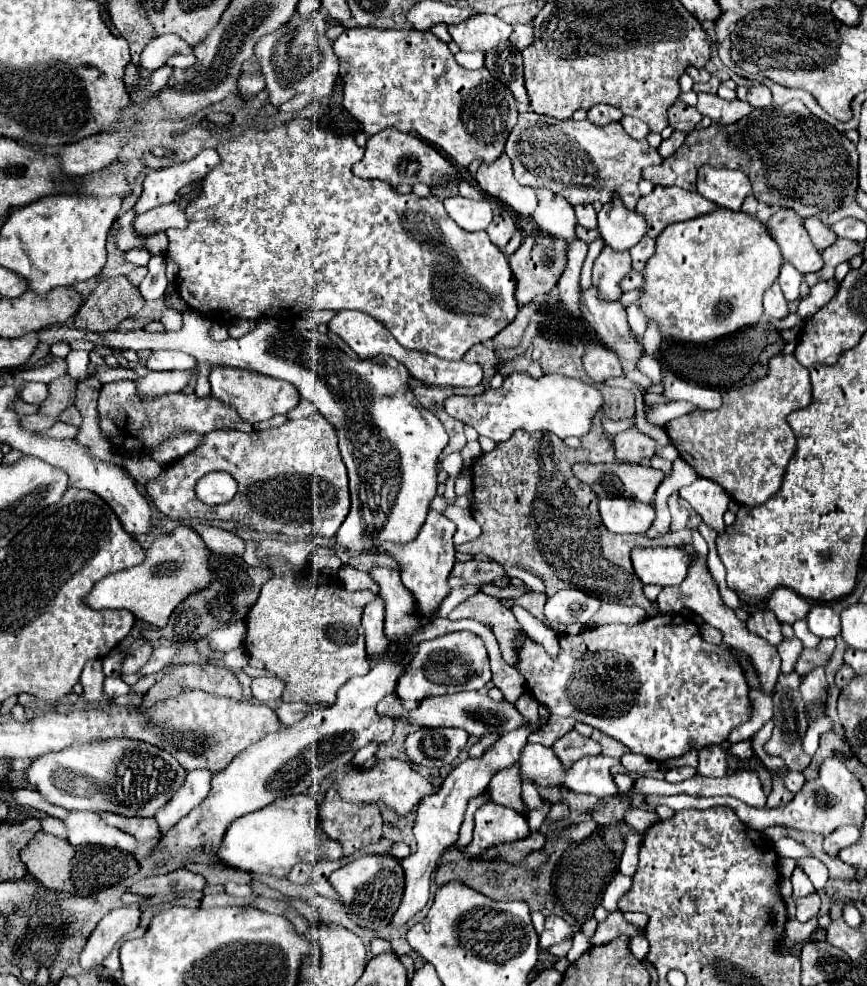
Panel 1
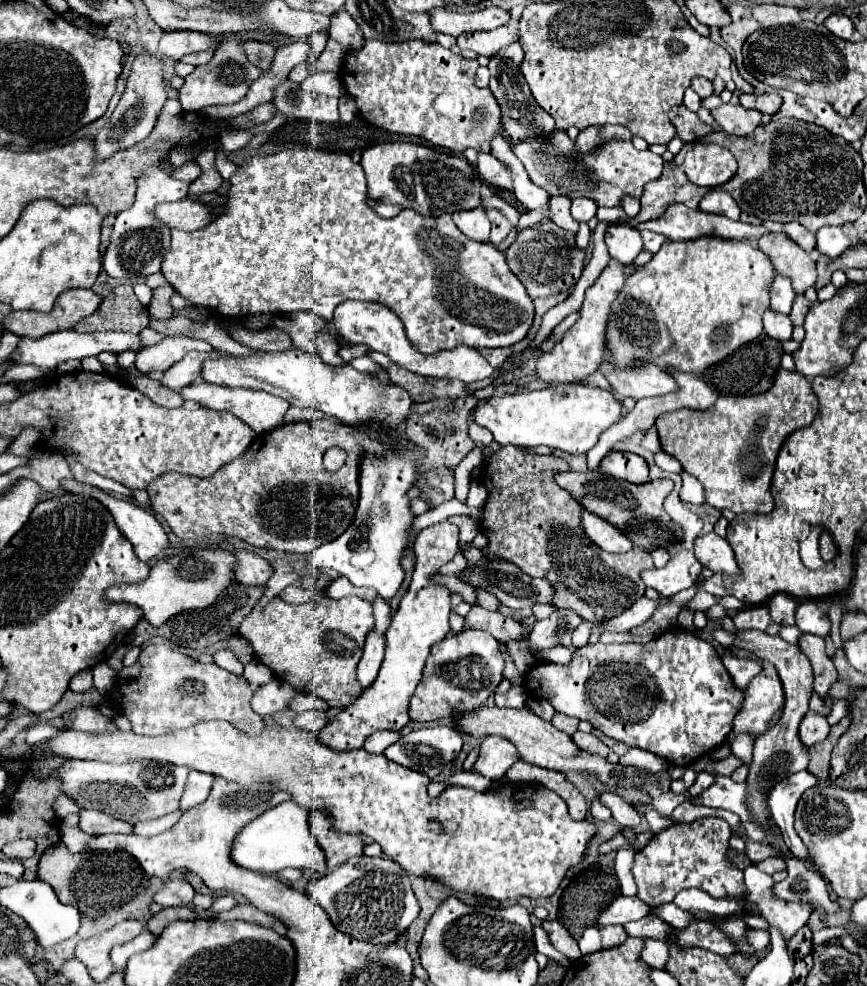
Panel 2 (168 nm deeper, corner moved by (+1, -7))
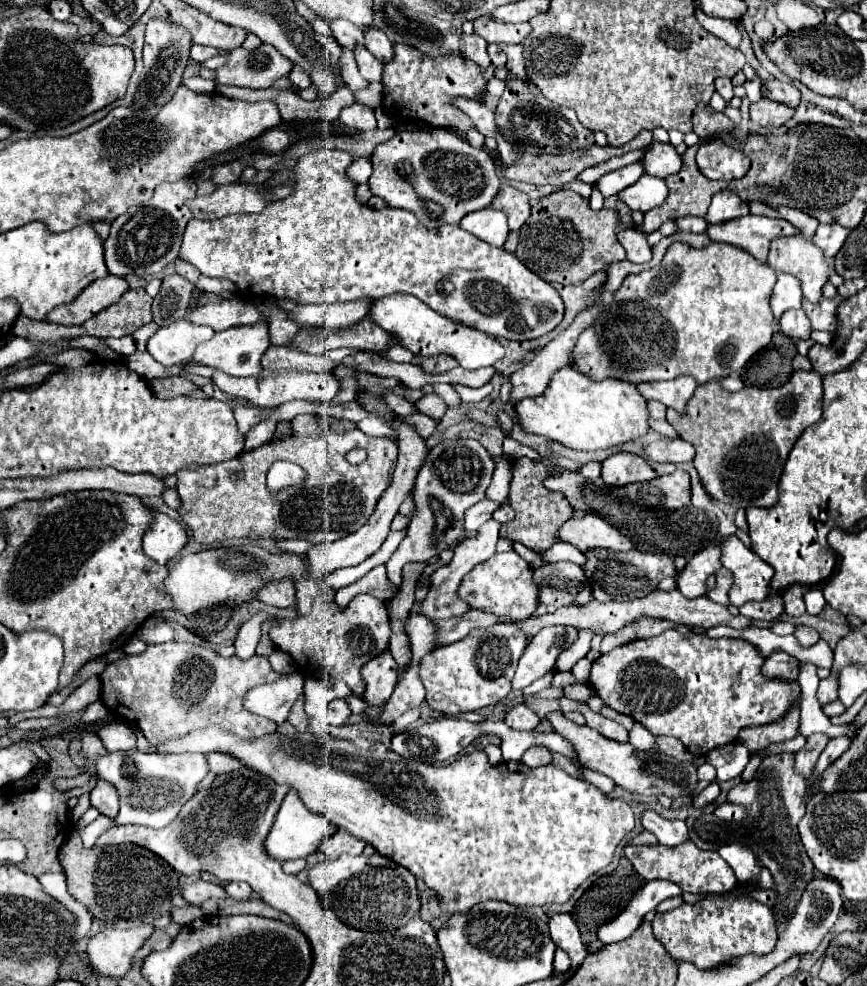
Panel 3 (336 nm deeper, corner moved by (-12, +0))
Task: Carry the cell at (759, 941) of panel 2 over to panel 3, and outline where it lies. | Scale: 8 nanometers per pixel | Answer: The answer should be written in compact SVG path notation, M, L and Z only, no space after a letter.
M759 865L759 875L727 893L709 893L695 905L681 905L673 911L657 913L653 919L653 937L661 941L673 961L693 963L697 969L717 969L735 957L755 953L771 953L777 943L775 915L767 905L751 897L753 889L771 889L771 873Z

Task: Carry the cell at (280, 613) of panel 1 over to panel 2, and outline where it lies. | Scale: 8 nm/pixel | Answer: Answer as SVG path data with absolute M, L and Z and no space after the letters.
M314 596L300 606L286 604L280 598L256 604L242 620L238 632L254 648L256 660L266 664L280 680L288 682L294 690L308 690L320 696L328 706L344 708L362 690L356 666L362 656L364 638L372 628L374 612L370 602L358 596L342 600Z

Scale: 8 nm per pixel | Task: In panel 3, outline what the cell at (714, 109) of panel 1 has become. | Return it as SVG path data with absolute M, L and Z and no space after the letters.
M761 99L757 103L751 103L749 111L751 111L751 123L755 129L781 127L783 123L787 123L795 115L793 107L789 107L785 103L771 101L771 99Z

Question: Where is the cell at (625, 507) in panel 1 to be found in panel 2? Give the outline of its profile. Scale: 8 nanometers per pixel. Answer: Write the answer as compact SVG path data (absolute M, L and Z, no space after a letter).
M588 510L582 512L582 526L584 526L586 536L594 544L598 544L602 550L628 552L630 548L634 548L634 542L620 528L616 528L614 524L596 516L594 512L588 512Z

